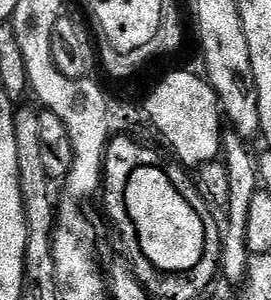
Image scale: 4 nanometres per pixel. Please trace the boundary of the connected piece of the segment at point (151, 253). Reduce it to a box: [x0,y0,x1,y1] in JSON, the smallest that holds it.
[125,166,205,272]

